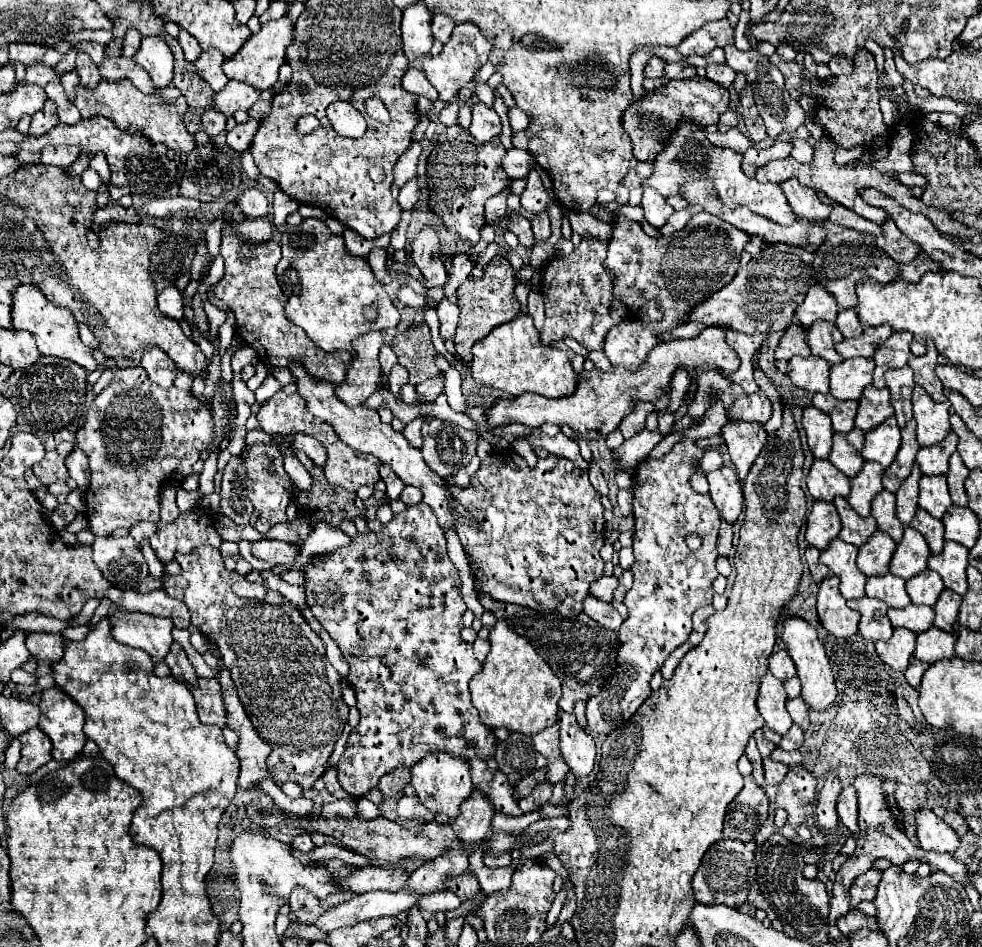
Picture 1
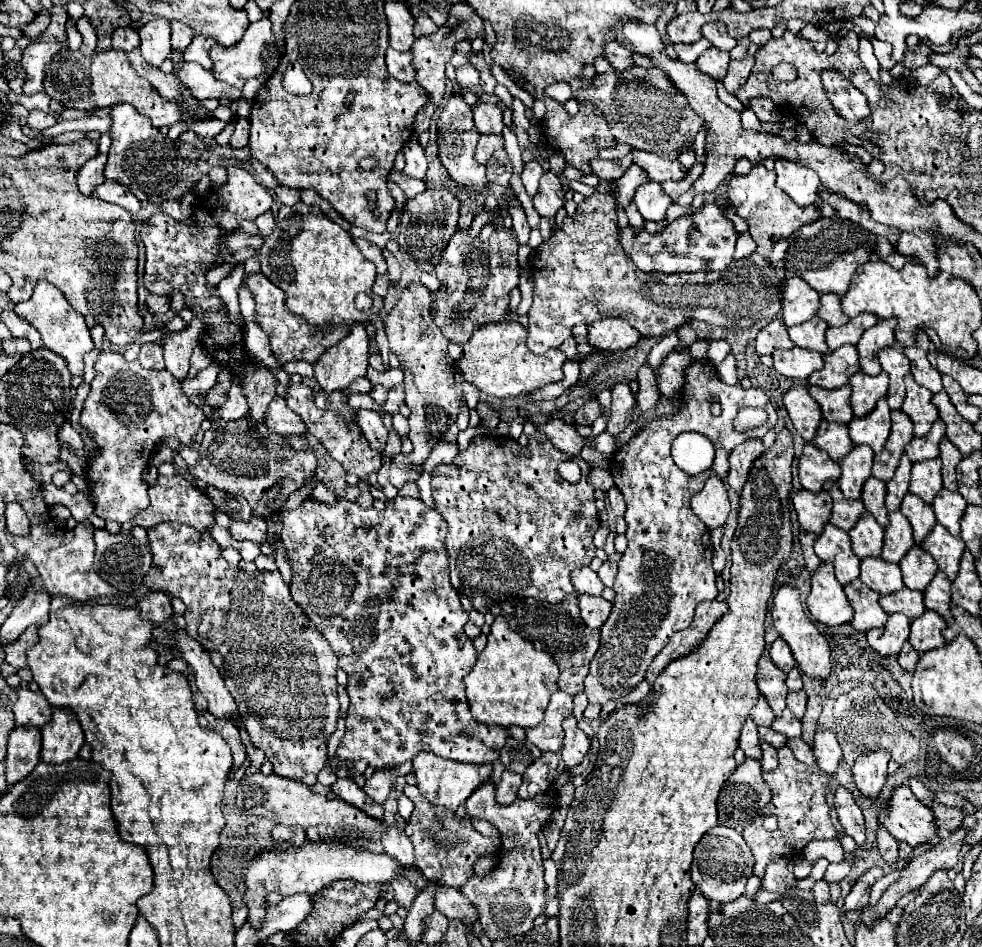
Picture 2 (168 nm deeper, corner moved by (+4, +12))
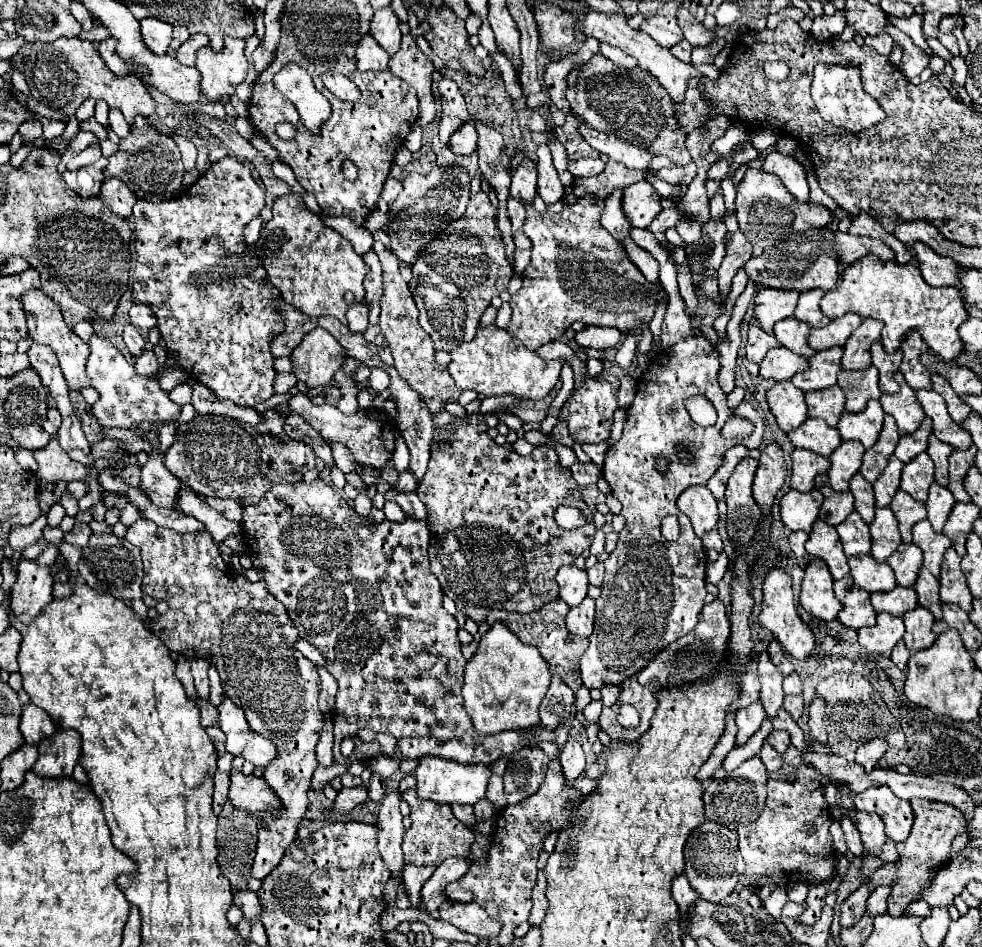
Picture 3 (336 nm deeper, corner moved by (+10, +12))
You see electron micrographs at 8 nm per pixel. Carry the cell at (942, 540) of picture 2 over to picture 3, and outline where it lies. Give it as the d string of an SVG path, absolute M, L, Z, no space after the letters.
M928 520L918 522L912 528L912 536L914 536L914 544L920 546L924 552L924 566L938 578L944 552L952 546L952 540L946 534L934 532Z

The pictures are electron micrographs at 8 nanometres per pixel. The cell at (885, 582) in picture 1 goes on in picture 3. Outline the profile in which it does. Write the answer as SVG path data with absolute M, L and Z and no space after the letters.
M870 554L848 558L850 576L866 592L882 592L896 588L896 578L886 562L876 562Z

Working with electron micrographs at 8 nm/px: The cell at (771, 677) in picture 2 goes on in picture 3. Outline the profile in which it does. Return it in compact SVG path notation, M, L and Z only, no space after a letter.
M768 652L758 654L758 678L760 678L760 702L764 704L768 716L774 718L784 700L784 690L782 690L784 676L772 664Z

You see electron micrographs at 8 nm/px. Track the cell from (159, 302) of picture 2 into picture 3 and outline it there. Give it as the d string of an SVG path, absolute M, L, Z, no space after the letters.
M132 304L130 308L130 324L136 328L144 328L144 330L152 330L156 326L154 314L148 306L140 306L140 304Z

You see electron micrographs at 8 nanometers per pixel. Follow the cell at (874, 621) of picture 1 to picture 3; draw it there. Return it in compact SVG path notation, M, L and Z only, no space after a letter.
M850 576L834 582L836 598L842 602L842 610L838 612L838 620L848 628L862 628L876 624L876 612L870 604L870 594L854 584Z

